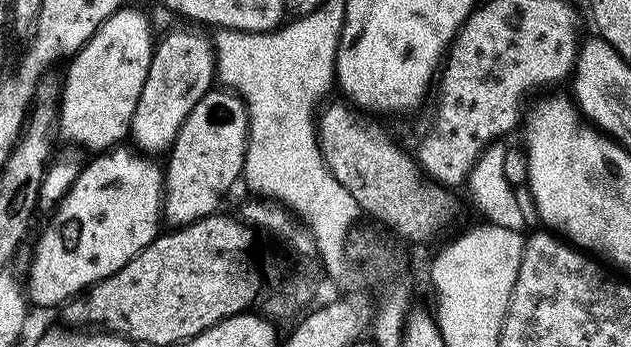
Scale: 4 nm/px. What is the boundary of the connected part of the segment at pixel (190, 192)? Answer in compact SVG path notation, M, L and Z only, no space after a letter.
M224 88L205 93L187 114L168 151L161 206L163 221L169 227L179 228L215 213L226 192L243 175L247 143L248 109L242 97Z

